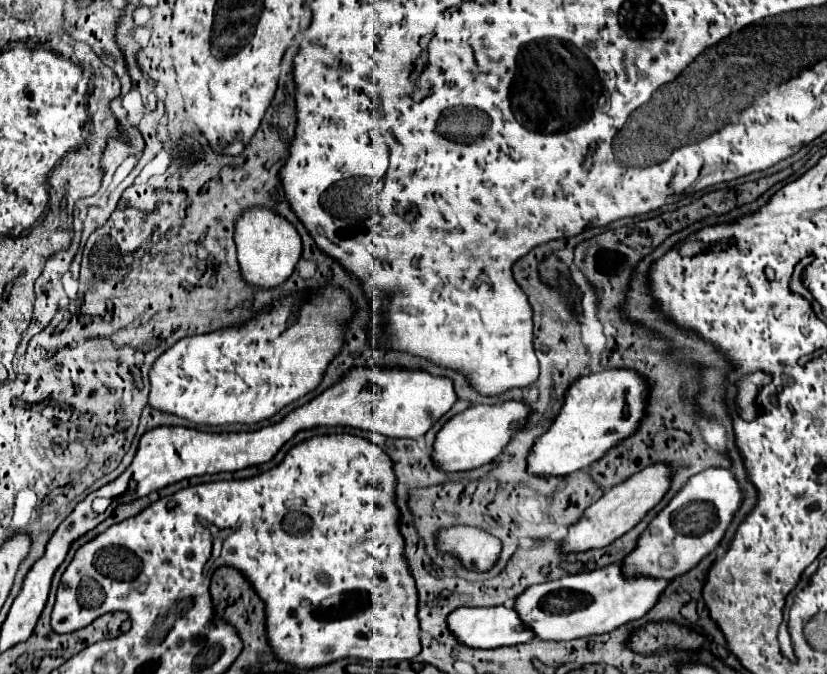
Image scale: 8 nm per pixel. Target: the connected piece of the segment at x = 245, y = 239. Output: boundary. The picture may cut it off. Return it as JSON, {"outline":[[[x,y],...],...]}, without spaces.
{"outline":[[[254,207],[240,215],[236,223],[236,247],[238,265],[244,283],[252,289],[274,289],[282,285],[296,269],[302,253],[302,241],[298,231],[272,209]]]}

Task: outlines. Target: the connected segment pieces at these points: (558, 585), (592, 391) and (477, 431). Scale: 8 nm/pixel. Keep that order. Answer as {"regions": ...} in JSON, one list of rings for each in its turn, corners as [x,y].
{"regions":[[[[618,563],[580,575],[568,575],[556,581],[546,581],[528,587],[514,601],[514,609],[520,621],[534,633],[540,641],[570,641],[590,635],[610,633],[626,621],[640,619],[646,615],[666,589],[668,581],[634,577],[626,579]]],[[[612,369],[582,375],[582,379],[570,383],[568,391],[564,393],[564,405],[548,431],[534,441],[530,455],[526,457],[528,473],[564,477],[578,469],[590,467],[608,449],[638,429],[638,421],[642,419],[646,407],[646,397],[646,379],[636,371]]],[[[506,401],[502,405],[476,405],[454,415],[436,435],[432,463],[446,473],[462,473],[492,463],[508,445],[510,437],[524,425],[526,415],[528,407],[518,401]]]]}

